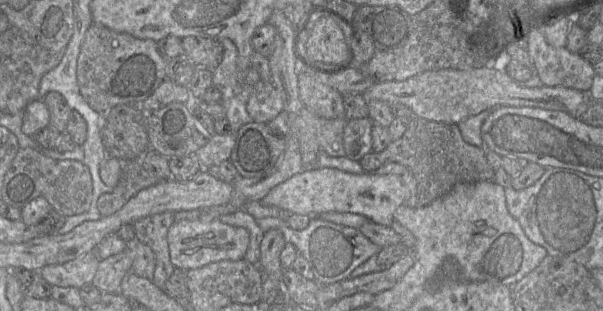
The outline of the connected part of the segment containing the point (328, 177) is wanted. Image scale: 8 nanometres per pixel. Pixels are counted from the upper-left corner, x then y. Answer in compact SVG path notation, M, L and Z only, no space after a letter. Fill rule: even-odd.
M305 168L274 187L261 202L312 219L326 212L355 213L390 227L394 220L394 212L404 205L405 196L406 187L398 175L378 175L373 172L352 174L334 168Z

